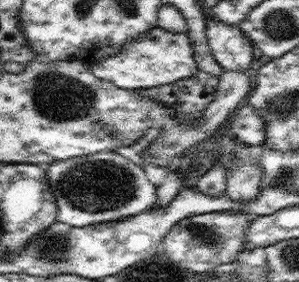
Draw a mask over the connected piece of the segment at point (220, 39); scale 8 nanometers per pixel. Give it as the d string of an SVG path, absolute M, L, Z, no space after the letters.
M205 16L206 38L211 53L225 70L245 73L253 61L253 43L239 26Z

